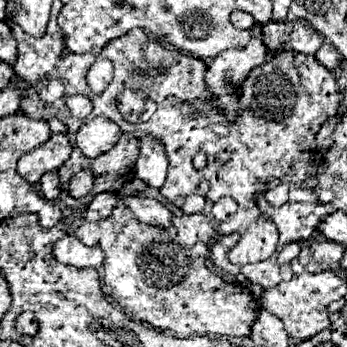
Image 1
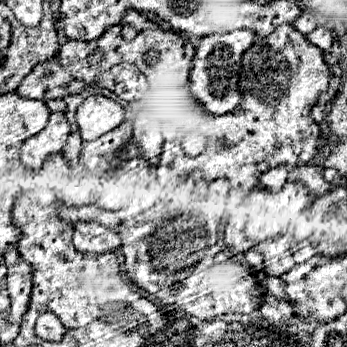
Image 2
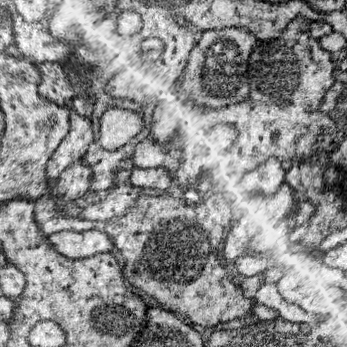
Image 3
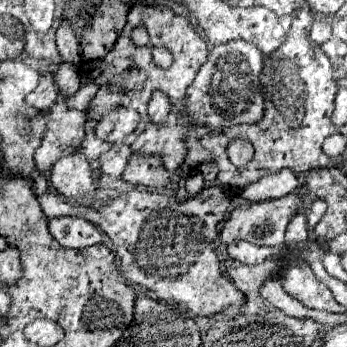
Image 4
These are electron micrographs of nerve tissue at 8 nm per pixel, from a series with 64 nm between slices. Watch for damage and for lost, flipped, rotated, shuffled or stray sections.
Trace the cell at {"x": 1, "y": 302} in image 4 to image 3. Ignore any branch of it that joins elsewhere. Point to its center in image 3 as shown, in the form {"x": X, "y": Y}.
{"x": 0, "y": 308}

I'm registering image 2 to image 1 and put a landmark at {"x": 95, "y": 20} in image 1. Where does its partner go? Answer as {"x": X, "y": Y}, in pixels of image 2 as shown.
{"x": 88, "y": 5}

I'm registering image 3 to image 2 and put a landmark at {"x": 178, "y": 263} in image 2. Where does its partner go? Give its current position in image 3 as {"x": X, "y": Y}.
{"x": 177, "y": 270}

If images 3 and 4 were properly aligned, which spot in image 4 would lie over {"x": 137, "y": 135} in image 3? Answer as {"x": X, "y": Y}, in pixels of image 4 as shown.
{"x": 133, "y": 128}

